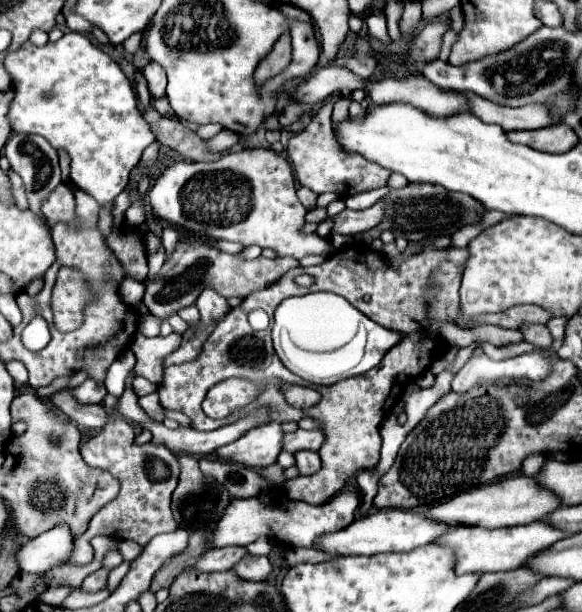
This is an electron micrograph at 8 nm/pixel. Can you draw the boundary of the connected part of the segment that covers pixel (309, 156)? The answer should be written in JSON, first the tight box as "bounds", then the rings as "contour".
{"bounds":[287,101,391,199],"contour":[[[333,101],[323,103],[319,113],[311,119],[311,123],[297,135],[291,137],[287,153],[293,163],[293,169],[297,173],[297,179],[301,185],[309,187],[317,195],[321,193],[337,193],[341,199],[363,193],[381,185],[387,185],[387,179],[391,175],[389,169],[381,169],[381,165],[373,161],[365,161],[363,155],[359,153],[345,153],[339,149],[339,143],[333,137],[333,127],[331,127],[331,111],[333,111]]]}

